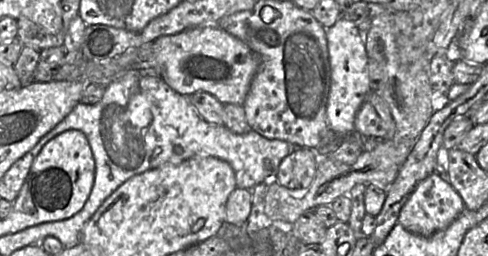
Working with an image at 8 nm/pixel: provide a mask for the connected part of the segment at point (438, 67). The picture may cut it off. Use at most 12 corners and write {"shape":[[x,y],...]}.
{"shape":[[445,51],[429,62],[429,80],[434,91],[434,111],[448,103],[454,82],[452,62]]}

